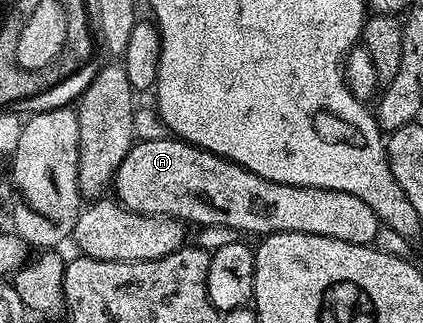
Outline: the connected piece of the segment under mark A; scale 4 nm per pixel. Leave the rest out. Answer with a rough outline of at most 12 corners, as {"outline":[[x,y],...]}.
{"outline":[[176,136],[134,141],[136,214],[376,243],[351,192],[260,178]]}

